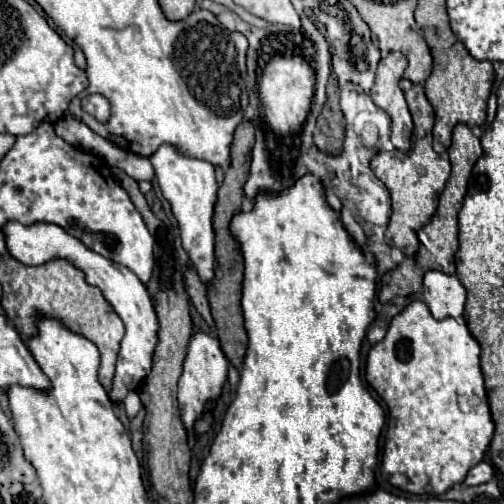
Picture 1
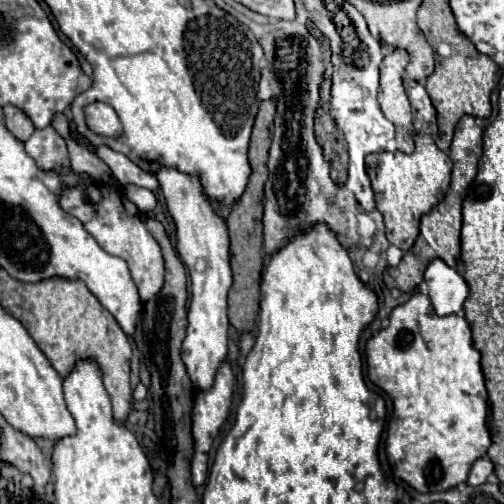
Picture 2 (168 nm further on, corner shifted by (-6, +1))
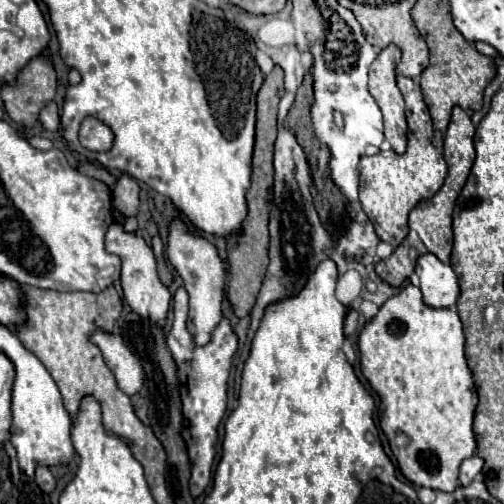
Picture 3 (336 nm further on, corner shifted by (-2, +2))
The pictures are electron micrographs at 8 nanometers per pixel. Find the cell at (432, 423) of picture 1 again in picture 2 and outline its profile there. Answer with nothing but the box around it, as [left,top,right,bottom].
[366,292,490,492]

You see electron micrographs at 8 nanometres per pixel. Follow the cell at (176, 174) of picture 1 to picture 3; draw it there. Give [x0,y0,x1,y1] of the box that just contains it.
[166,219,228,347]

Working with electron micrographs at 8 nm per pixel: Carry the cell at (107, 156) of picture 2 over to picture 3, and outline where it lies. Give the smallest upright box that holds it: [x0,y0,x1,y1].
[112,175,140,221]

